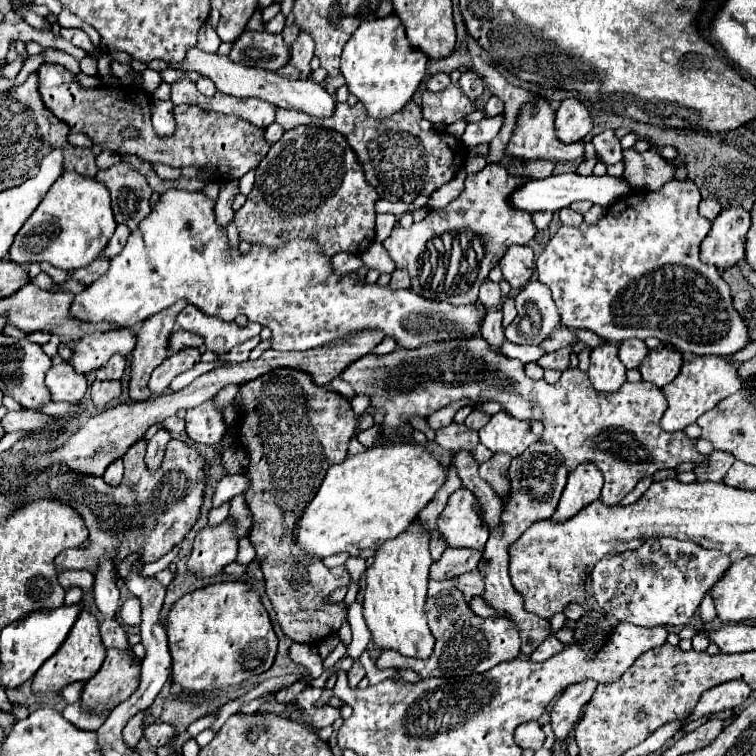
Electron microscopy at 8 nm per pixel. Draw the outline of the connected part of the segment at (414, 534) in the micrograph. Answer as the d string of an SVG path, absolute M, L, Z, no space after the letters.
M418 520L406 536L382 544L382 552L374 556L374 564L366 570L364 620L378 650L396 650L410 658L428 658L434 650L434 636L426 624L426 592L432 560L428 552L430 534Z

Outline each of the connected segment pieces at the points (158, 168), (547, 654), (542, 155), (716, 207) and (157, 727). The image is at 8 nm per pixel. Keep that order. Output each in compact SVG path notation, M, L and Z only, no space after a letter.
M163 164L153 165L155 173L162 179L176 180L181 176L181 170Z
M550 634L534 652L532 652L532 660L534 662L542 662L542 660L546 660L546 658L552 658L556 652L560 652L564 648L564 644L554 636L554 634Z
M540 96L538 104L536 102L532 106L524 104L518 118L516 118L518 124L514 128L514 136L510 138L510 142L506 146L506 156L508 158L522 158L522 160L554 160L554 162L566 162L566 160L582 158L582 142L564 144L556 136L554 118L556 118L556 112L552 110L552 102L544 96Z
M702 200L700 206L698 206L698 212L700 212L704 218L708 218L708 220L714 220L720 210L722 210L722 206L720 206L716 200Z
M156 722L156 724L144 728L144 736L148 738L148 742L154 748L160 748L176 738L176 728L172 724L166 724L166 722Z

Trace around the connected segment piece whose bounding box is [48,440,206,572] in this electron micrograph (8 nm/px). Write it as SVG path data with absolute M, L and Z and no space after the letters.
M140 440L126 452L122 458L126 472L120 486L116 488L108 486L102 478L78 476L66 470L60 470L54 478L50 478L48 490L56 500L74 506L74 510L82 514L92 542L86 550L64 550L56 560L56 568L60 572L82 568L96 572L98 558L104 552L118 548L118 562L122 556L126 556L126 552L130 552L130 548L138 548L138 544L142 544L142 548L146 546L146 562L154 562L180 544L198 522L206 486L204 458L192 446L180 440L170 440L162 466L156 472L150 472L144 464L144 454L146 440Z

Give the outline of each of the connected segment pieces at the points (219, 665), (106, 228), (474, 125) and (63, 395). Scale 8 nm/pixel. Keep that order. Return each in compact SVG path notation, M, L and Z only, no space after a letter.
M214 582L182 596L168 614L172 678L194 694L212 694L266 672L276 656L278 638L256 590L246 582Z
M66 172L66 176L62 176L54 188L50 188L46 200L42 200L42 204L32 212L30 220L26 220L26 224L18 230L8 258L16 264L48 262L60 270L72 272L96 260L106 242L112 238L114 230L116 222L106 186L94 178Z
M502 116L478 120L478 122L468 122L468 124L466 124L466 132L464 132L464 136L462 136L462 142L464 142L466 146L492 142L494 136L498 134L498 128L500 128L500 126L502 126Z
M66 362L52 366L46 372L46 388L54 402L80 402L86 394L86 376L70 370Z

